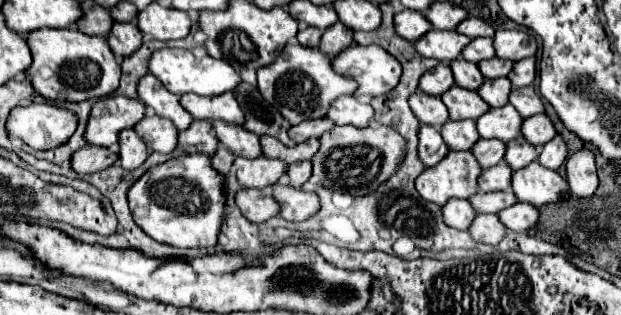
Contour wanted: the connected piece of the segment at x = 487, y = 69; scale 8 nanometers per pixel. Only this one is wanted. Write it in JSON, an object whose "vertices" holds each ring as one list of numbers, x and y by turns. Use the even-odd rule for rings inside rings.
{"vertices":[[494,56,494,58,490,58,490,60,482,60,478,66,480,66,480,70,482,70,482,74,484,74,486,78,494,80,494,78,508,76,508,72,512,70,514,62,502,60,502,58,496,58,496,56]]}

